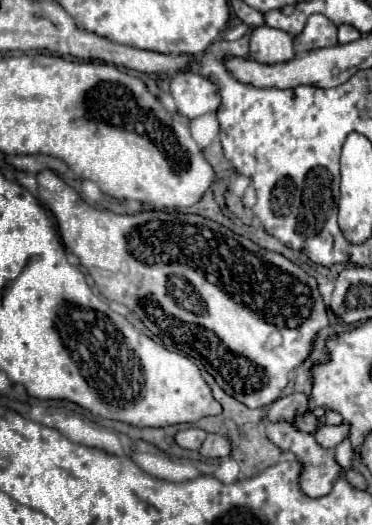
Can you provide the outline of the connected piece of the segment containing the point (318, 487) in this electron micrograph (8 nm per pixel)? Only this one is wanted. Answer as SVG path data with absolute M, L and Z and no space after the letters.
M263 418L263 426L267 430L275 430L275 442L273 444L277 448L281 448L283 452L295 454L295 458L301 462L303 468L301 468L301 474L299 474L299 486L301 486L303 494L307 494L309 498L327 496L331 492L333 484L343 474L343 468L335 460L335 450L327 450L327 448L319 446L319 442L315 442L315 436L313 434L299 432L293 422L267 422L267 418Z

